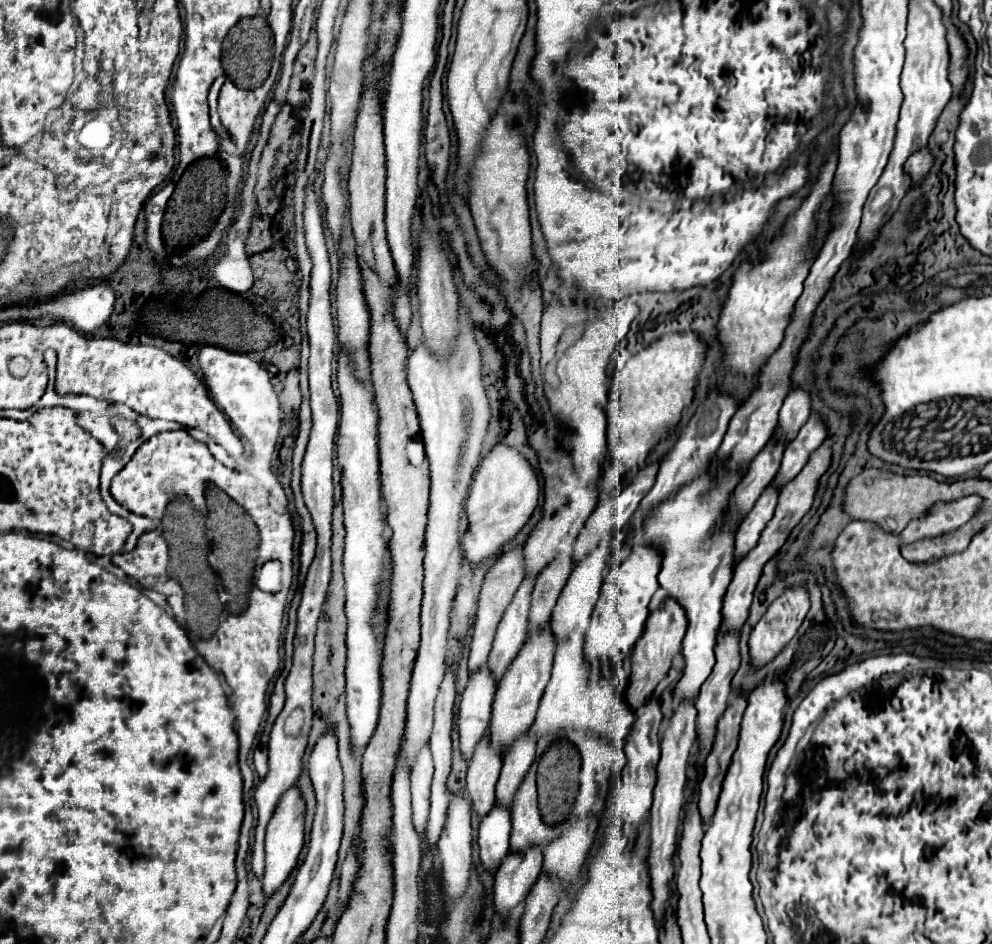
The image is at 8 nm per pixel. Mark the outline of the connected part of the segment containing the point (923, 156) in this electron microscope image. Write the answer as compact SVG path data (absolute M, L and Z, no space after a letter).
M920 150L908 158L906 172L912 176L912 182L918 182L928 174L930 166L932 166L932 156L928 154L928 150Z

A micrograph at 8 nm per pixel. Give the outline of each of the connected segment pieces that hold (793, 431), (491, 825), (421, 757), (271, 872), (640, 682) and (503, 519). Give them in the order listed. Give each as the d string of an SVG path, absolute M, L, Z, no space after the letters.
M802 386L790 390L790 394L784 400L784 406L780 410L780 422L776 428L776 434L782 440L794 440L798 430L806 424L808 416L810 416L810 392L804 390Z
M496 806L482 818L480 822L480 858L488 870L500 866L502 858L510 852L508 850L508 834L510 834L510 808Z
M428 742L416 754L416 762L412 766L412 812L414 812L414 828L420 834L426 828L428 808L430 808L430 784L432 784L432 752L428 750Z
M294 786L288 790L288 794L284 794L284 798L280 798L280 806L276 806L276 814L272 814L272 822L266 830L266 874L262 878L266 896L276 892L298 864L298 856L304 848L304 814L306 804L302 792L298 786Z
M670 596L664 598L660 602L660 606L650 612L644 634L636 642L632 656L630 656L630 686L626 692L626 702L630 704L632 710L636 710L640 704L644 704L648 694L654 692L658 682L670 670L674 654L678 654L682 648L682 638L686 634L686 628L688 628L686 610L682 610L682 606L676 602L676 598L670 598Z
M496 442L492 450L482 456L476 476L472 476L470 494L466 500L466 516L470 526L462 542L466 560L476 566L482 560L494 556L502 544L512 540L532 516L538 504L538 494L540 486L530 462L516 448Z

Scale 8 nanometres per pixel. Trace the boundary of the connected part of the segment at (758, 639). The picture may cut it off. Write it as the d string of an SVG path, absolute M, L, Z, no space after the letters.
M804 584L788 586L786 592L770 604L768 612L760 618L760 622L754 626L754 630L750 634L752 664L754 666L762 666L762 664L770 662L790 642L790 638L796 634L796 630L800 628L800 624L806 618L808 610L810 610L810 594L808 594L806 586Z

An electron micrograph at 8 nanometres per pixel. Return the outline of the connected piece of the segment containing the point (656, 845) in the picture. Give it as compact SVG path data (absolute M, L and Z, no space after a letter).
M684 702L684 706L674 706L674 716L670 718L668 728L662 734L660 742L660 760L658 760L658 778L656 778L656 790L654 790L654 802L650 810L650 824L652 824L652 834L650 834L650 854L648 854L648 864L650 864L650 878L652 878L652 910L656 920L660 922L666 912L666 902L668 902L668 884L674 876L674 866L670 862L670 856L674 854L674 844L676 844L676 832L678 832L678 818L682 814L682 804L684 804L684 784L686 784L686 774L688 774L688 760L690 760L690 750L696 742L696 706L694 702Z

